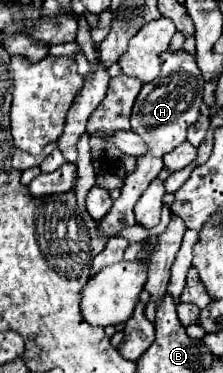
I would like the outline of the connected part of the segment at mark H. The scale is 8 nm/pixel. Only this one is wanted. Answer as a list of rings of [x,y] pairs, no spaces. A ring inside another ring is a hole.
[[[165,51],[161,57],[161,73],[155,81],[143,85],[141,93],[135,99],[133,113],[131,113],[131,131],[135,131],[147,145],[147,151],[137,157],[135,169],[125,177],[125,183],[121,187],[121,197],[115,199],[111,211],[101,219],[101,233],[103,235],[117,235],[117,231],[135,225],[133,207],[143,195],[143,191],[149,187],[149,183],[159,175],[163,169],[163,153],[173,151],[179,143],[185,141],[187,127],[197,121],[199,105],[203,103],[203,75],[187,53],[171,53]]]

